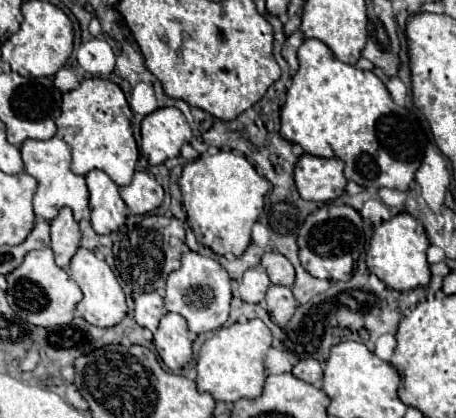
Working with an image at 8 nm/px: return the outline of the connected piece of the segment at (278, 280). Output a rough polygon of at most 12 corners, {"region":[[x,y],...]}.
{"region":[[265,252],[261,266],[269,280],[293,286],[293,264],[279,252]]}

